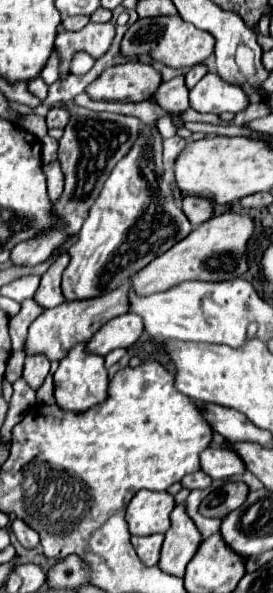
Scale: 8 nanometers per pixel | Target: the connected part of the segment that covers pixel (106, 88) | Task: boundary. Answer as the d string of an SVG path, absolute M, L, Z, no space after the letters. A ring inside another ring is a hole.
M129 61L105 69L89 87L87 95L93 101L123 101L139 103L151 99L161 85L161 73L151 65Z

